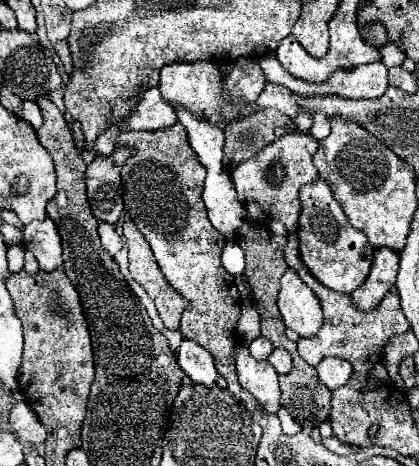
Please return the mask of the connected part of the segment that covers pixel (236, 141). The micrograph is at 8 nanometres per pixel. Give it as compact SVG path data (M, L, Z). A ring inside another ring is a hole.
M264 109L264 111L254 111L248 115L238 117L236 121L232 121L230 125L224 127L224 135L226 135L226 143L224 143L224 169L228 173L232 173L242 161L250 159L254 153L258 153L264 145L268 145L270 141L282 137L284 133L292 133L294 129L308 133L312 127L312 119L306 113L298 113L294 119L286 117L284 113L280 113L278 109ZM294 121L294 123L292 123ZM296 125L296 127L294 127Z

